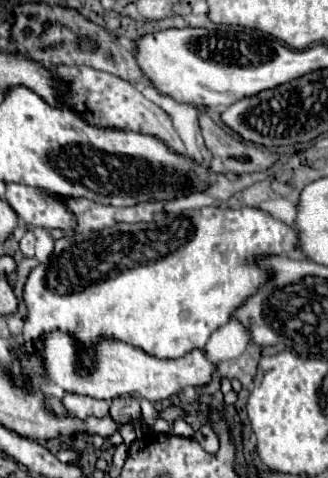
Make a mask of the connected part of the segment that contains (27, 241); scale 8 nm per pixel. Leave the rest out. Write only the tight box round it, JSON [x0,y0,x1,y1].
[19,231,35,257]

